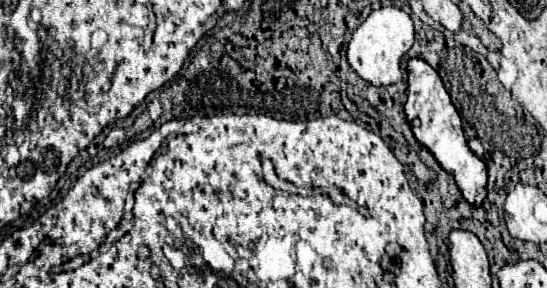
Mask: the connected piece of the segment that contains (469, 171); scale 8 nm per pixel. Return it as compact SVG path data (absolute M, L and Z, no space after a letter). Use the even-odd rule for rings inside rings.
M410 58L408 60L408 90L406 90L406 94L408 94L408 100L404 104L404 112L406 112L408 124L410 124L416 140L434 154L438 164L448 174L454 176L464 200L470 206L476 206L476 208L482 206L482 200L486 198L488 170L486 170L486 164L470 152L466 138L464 138L462 120L460 120L438 72L432 66L428 66L424 60Z

